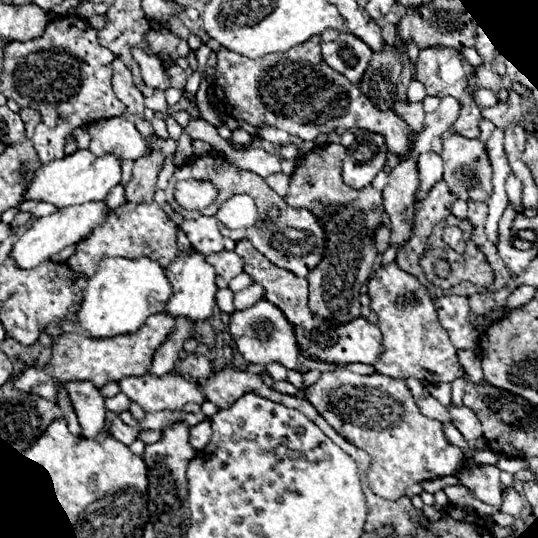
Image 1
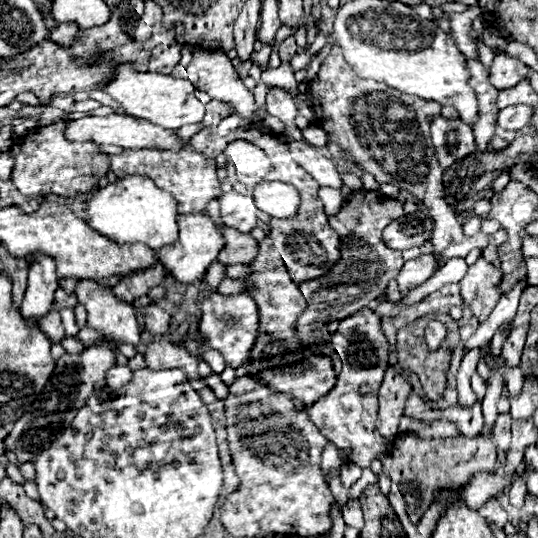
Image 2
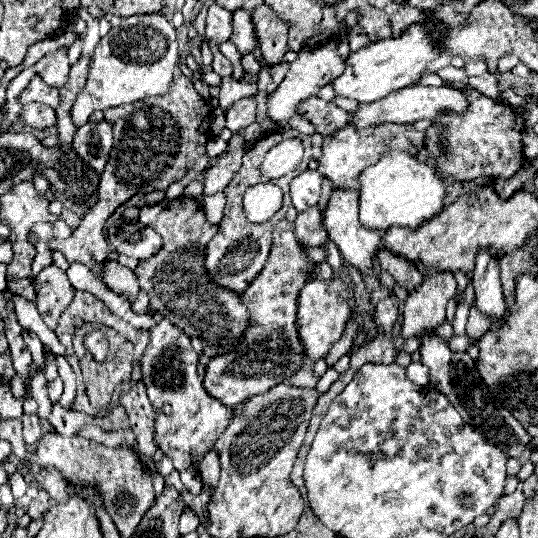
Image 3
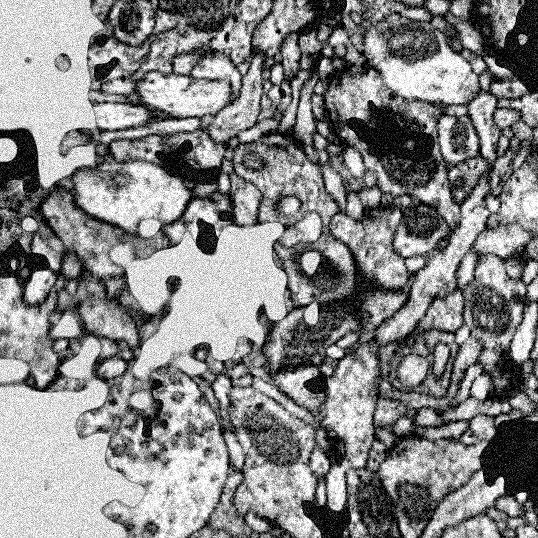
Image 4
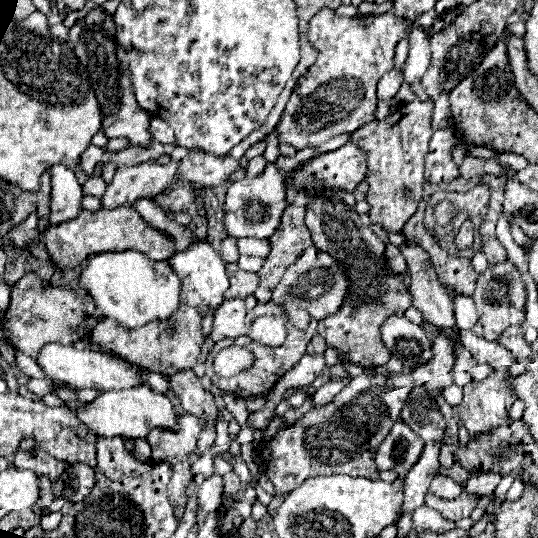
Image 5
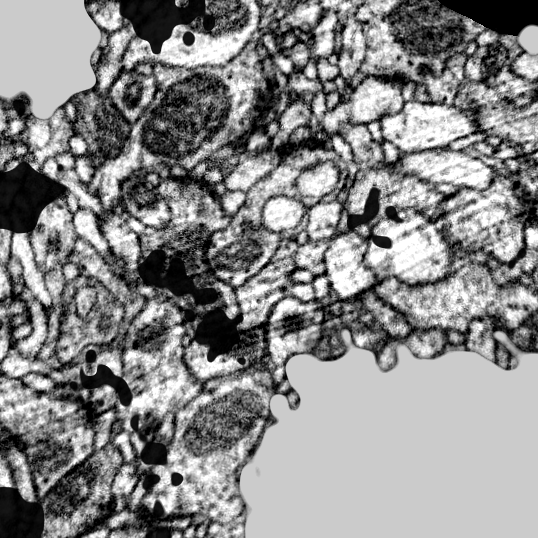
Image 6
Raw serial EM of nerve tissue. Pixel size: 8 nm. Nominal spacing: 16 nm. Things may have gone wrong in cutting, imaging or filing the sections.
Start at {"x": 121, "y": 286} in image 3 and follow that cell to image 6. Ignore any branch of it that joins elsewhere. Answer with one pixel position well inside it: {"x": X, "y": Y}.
{"x": 124, "y": 245}

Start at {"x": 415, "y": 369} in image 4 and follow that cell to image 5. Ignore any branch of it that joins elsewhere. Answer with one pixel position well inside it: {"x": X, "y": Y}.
{"x": 445, "y": 213}

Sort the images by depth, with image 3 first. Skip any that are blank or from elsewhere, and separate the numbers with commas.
3, 2, 6, 1, 5, 4

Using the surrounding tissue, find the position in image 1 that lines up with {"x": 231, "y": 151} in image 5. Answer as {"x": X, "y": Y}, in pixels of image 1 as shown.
{"x": 259, "y": 394}

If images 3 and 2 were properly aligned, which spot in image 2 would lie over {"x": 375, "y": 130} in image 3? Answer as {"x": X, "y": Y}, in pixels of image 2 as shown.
{"x": 160, "y": 156}

